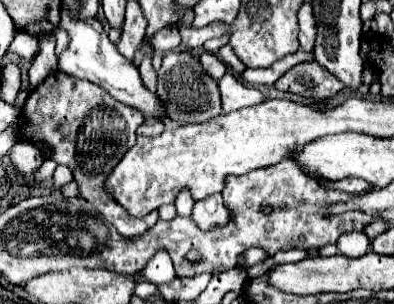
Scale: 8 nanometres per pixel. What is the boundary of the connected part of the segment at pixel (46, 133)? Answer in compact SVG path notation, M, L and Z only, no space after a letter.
M55 72L27 98L19 116L17 136L19 140L33 142L53 162L71 168L73 180L79 184L79 196L91 202L121 236L133 238L147 232L157 222L157 212L149 212L149 216L141 218L129 216L123 206L115 204L115 200L107 196L107 188L103 188L103 184L107 182L111 168L115 168L127 150L135 146L135 132L143 122L145 116L139 110L119 104L103 88L87 80L67 76L65 72Z

